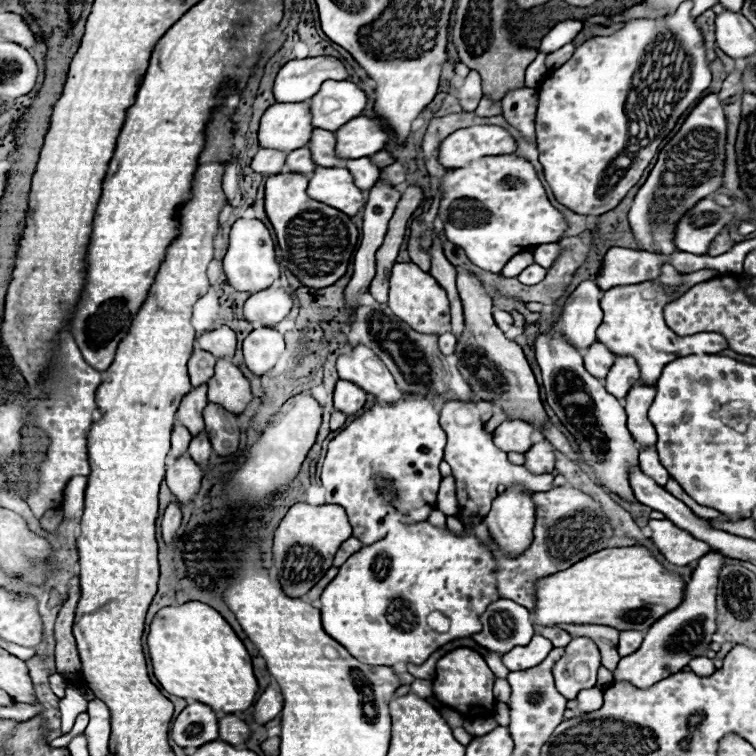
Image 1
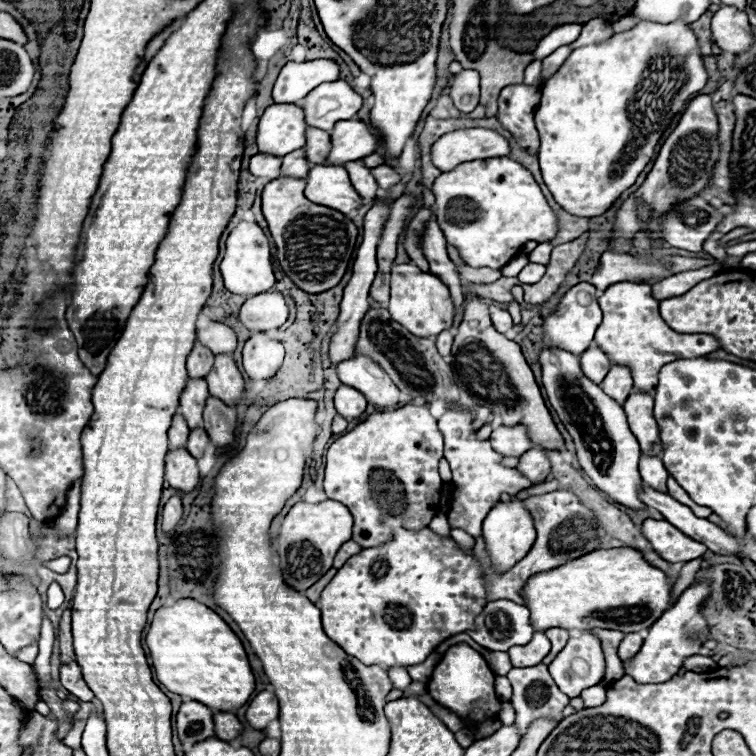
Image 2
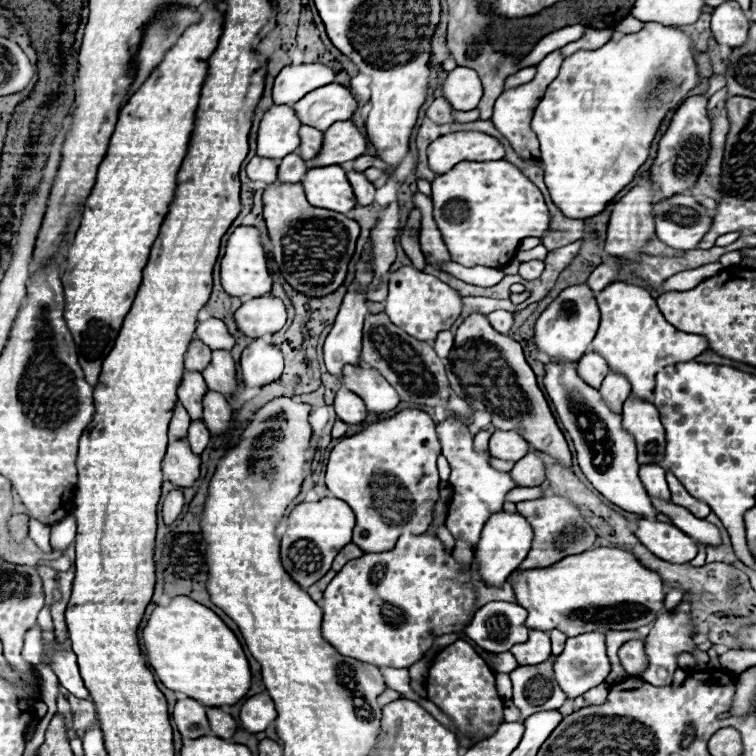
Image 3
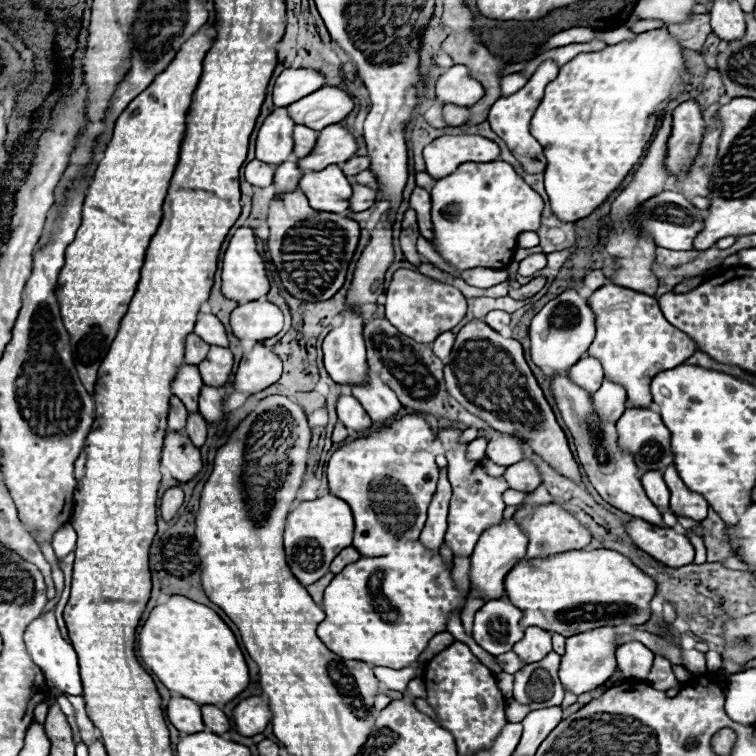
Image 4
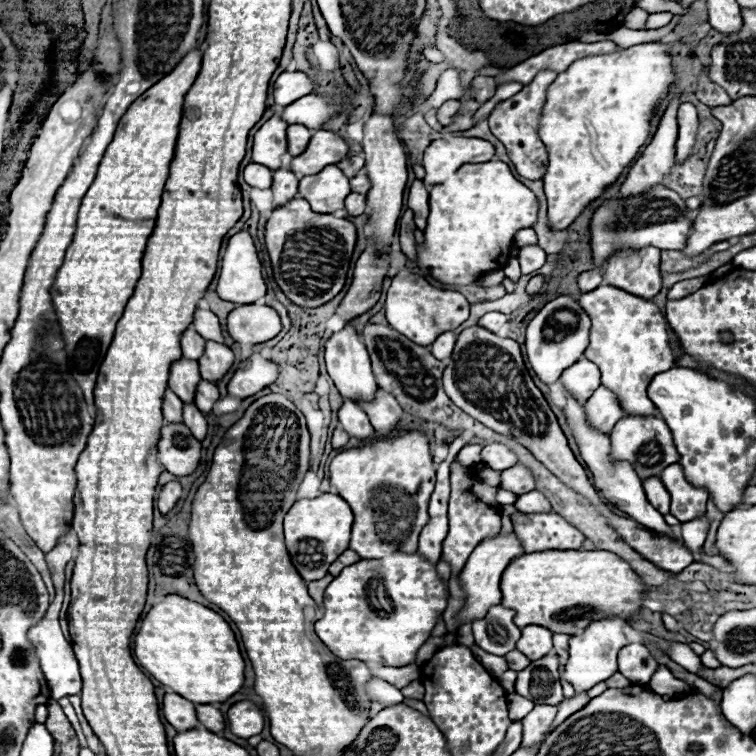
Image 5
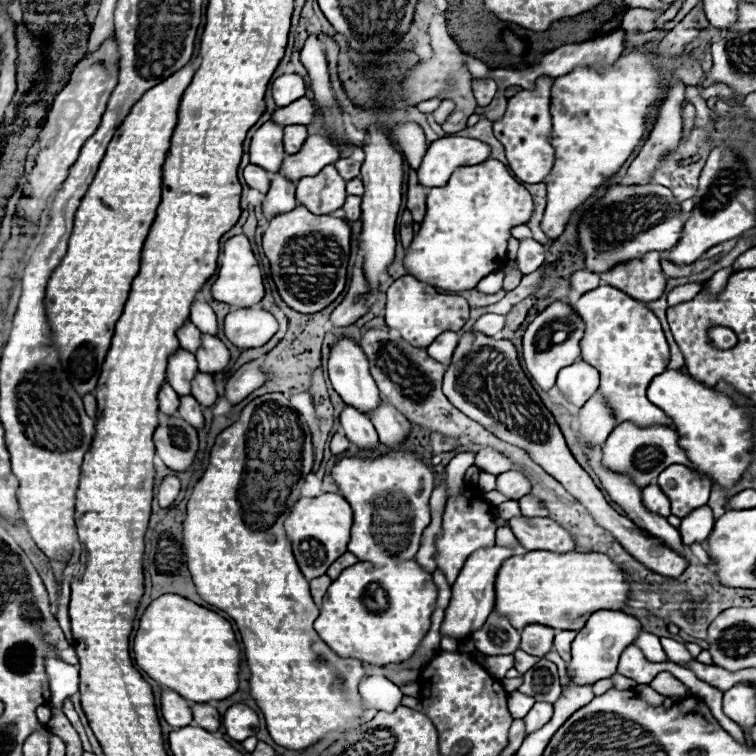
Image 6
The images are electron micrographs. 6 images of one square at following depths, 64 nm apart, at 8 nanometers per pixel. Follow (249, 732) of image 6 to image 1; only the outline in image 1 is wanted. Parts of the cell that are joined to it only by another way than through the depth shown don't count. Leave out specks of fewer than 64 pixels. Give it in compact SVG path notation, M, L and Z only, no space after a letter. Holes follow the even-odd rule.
M270 684L254 704L254 718L258 724L266 724L274 716L278 716L282 708L284 708L284 696L276 684Z

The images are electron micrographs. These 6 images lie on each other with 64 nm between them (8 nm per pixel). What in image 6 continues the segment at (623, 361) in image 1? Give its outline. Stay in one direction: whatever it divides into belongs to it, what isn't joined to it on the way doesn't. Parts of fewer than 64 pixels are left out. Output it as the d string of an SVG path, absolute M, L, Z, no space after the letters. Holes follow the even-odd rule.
M596 392L582 408L578 414L578 428L576 434L584 442L590 444L602 444L608 438L608 432L616 426L616 418L608 402L600 392Z

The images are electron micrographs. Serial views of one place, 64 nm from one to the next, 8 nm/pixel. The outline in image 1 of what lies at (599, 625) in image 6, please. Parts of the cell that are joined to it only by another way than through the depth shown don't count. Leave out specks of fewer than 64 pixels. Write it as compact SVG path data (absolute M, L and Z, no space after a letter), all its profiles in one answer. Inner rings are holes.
M574 638L566 646L566 654L554 666L554 680L558 692L574 700L580 690L596 686L596 672L600 668L600 652L588 638Z

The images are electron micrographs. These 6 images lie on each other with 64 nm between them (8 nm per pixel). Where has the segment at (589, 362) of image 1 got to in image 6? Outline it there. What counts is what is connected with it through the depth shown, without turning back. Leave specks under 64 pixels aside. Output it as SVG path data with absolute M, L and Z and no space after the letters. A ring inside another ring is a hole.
M578 360L560 370L556 380L556 386L560 388L564 398L578 408L598 390L598 384L600 384L598 370L586 364L584 360Z

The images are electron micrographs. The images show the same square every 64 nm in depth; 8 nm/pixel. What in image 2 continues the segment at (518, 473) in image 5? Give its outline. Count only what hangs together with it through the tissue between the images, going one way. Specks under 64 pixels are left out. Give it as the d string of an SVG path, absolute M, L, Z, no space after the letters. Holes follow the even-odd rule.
M534 446L524 456L520 456L518 468L520 468L520 472L524 472L524 476L538 482L538 480L544 480L550 474L552 464L546 456L546 450L542 446Z

